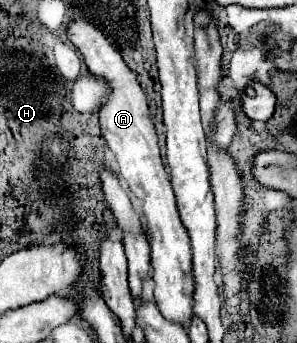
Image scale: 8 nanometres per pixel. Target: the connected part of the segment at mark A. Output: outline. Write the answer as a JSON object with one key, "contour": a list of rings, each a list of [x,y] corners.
{"contour":[[[76,17],[66,29],[66,37],[82,53],[88,71],[94,77],[108,81],[110,85],[108,101],[100,109],[100,129],[108,147],[116,155],[120,177],[126,181],[130,191],[142,201],[142,211],[146,217],[146,233],[152,247],[152,269],[156,283],[154,299],[166,319],[188,327],[192,317],[192,293],[194,293],[190,239],[178,217],[174,191],[170,187],[170,175],[166,173],[160,157],[158,135],[148,111],[146,93],[142,91],[136,73],[130,71],[122,55],[106,41],[104,33],[96,29],[90,21],[86,21],[84,17]]]}

